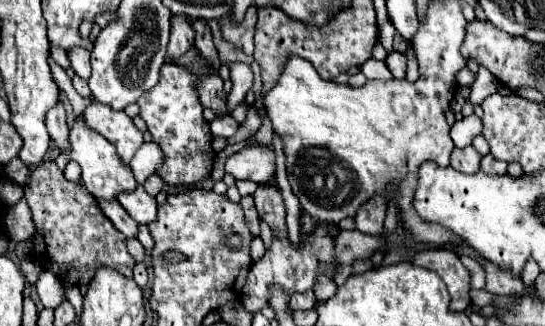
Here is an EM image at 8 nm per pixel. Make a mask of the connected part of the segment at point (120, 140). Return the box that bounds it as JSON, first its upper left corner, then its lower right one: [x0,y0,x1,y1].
[83,100,143,164]

